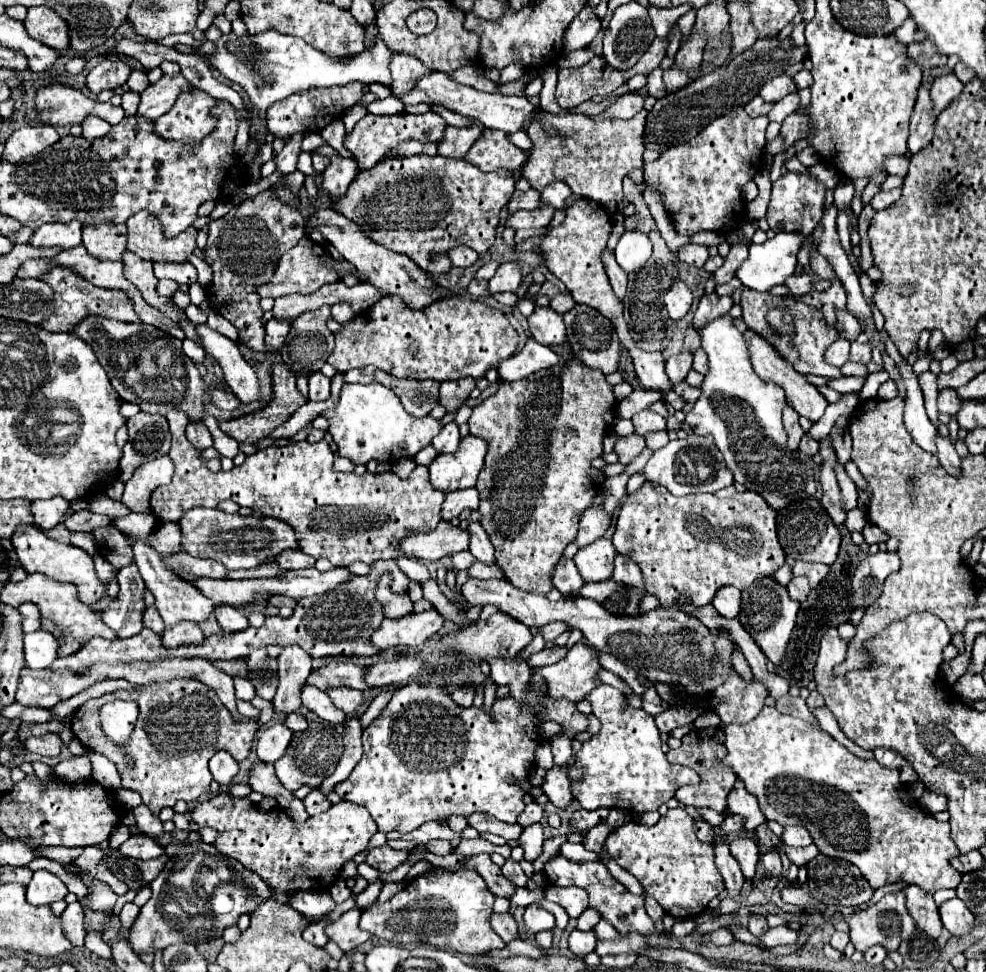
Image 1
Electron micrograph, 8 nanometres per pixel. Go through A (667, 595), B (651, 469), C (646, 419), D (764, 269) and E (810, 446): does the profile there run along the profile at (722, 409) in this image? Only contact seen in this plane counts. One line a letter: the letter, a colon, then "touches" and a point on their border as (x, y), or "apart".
A: touches (762, 498)
B: touches (718, 450)
C: apart
D: apart
E: touches (805, 453)

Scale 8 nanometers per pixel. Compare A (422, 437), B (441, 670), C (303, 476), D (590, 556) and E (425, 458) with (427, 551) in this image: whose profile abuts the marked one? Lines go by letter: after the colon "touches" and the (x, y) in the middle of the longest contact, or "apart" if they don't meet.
A: apart
B: apart
C: touches (415, 533)
D: apart
E: apart

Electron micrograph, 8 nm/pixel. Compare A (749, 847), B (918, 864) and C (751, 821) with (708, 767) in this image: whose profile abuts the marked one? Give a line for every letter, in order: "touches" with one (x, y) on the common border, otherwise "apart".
A: apart
B: touches (726, 754)
C: touches (728, 794)

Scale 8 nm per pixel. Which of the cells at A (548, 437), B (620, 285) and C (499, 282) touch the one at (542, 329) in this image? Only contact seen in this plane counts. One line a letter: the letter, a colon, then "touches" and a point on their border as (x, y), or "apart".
A: touches (557, 345)
B: apart
C: apart

